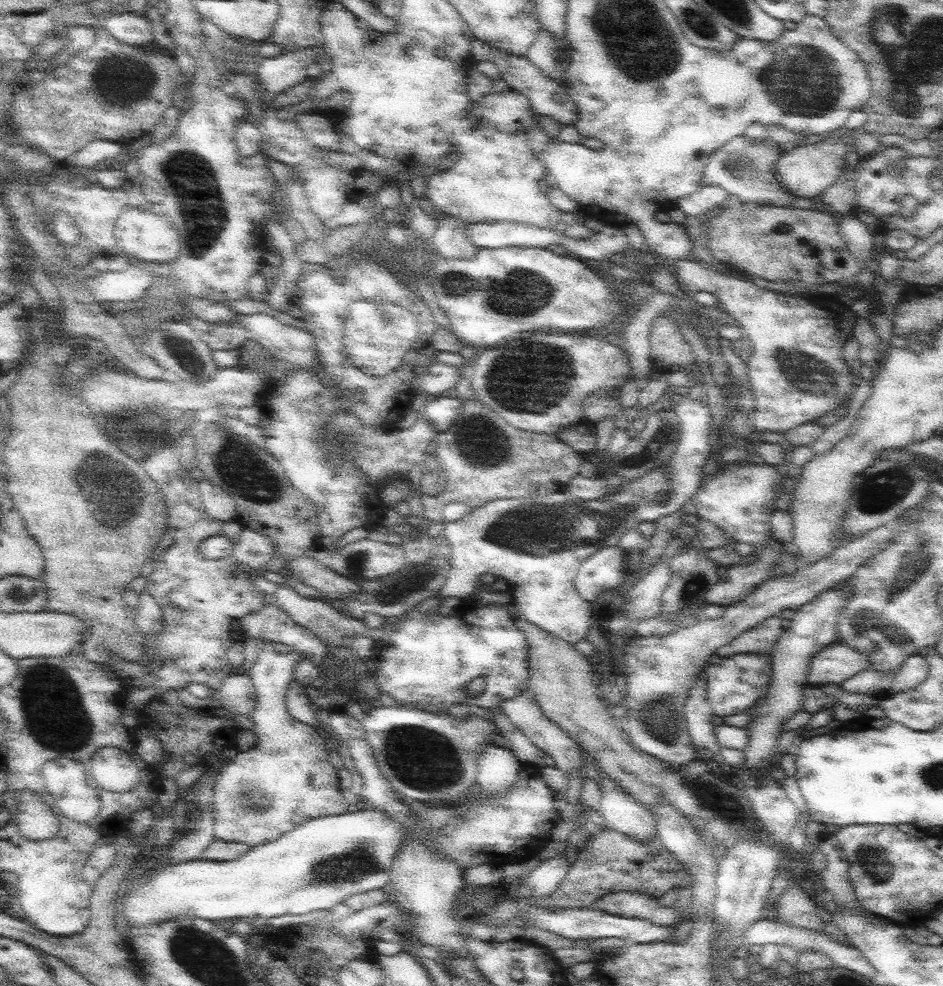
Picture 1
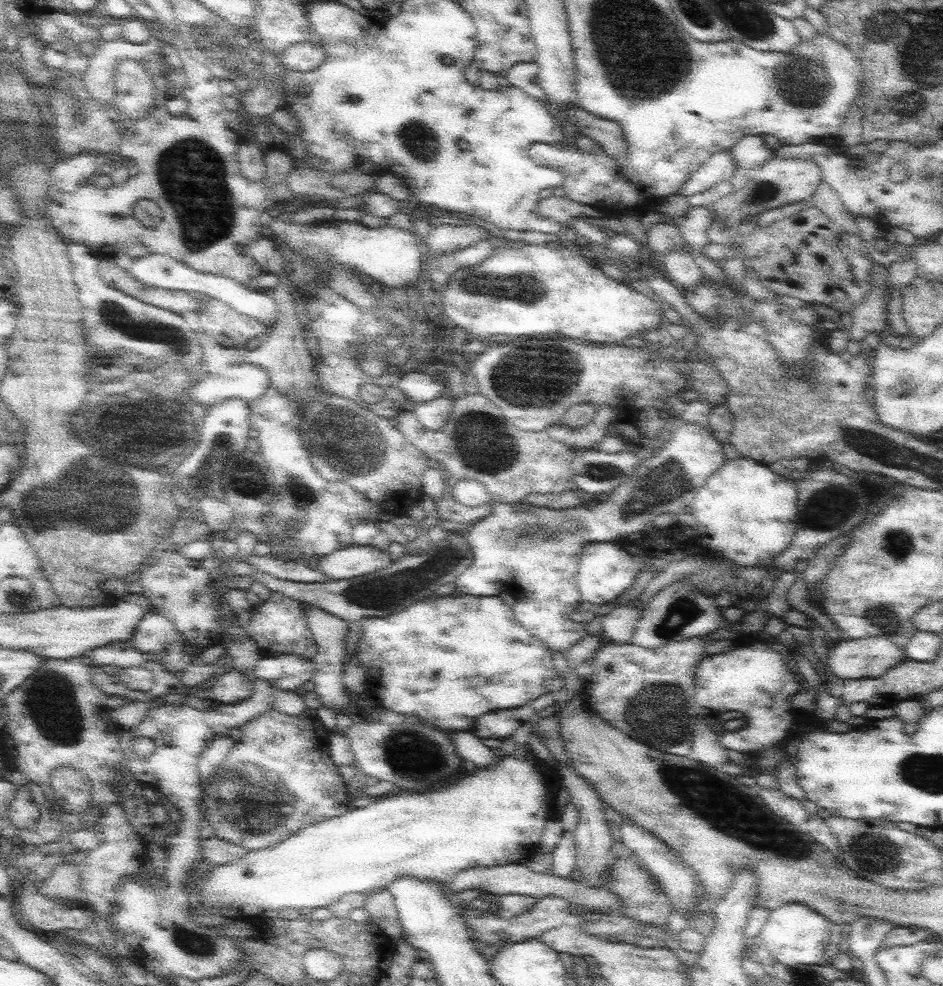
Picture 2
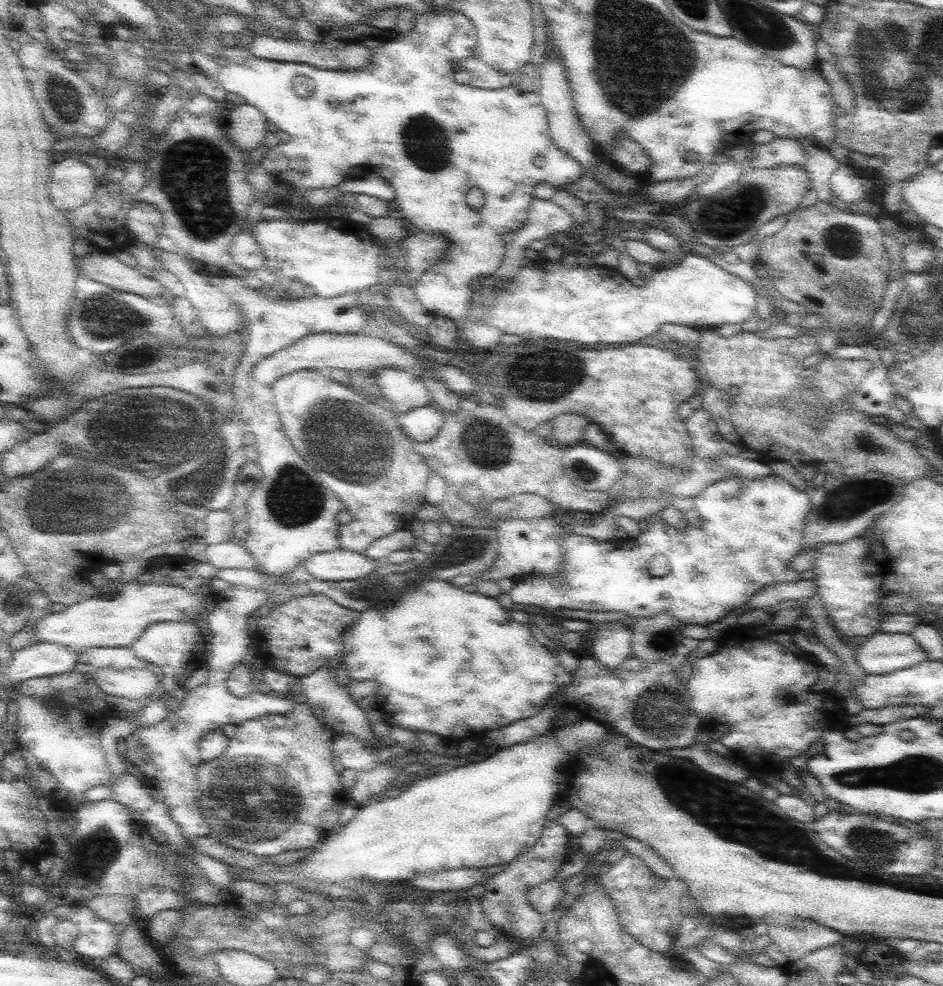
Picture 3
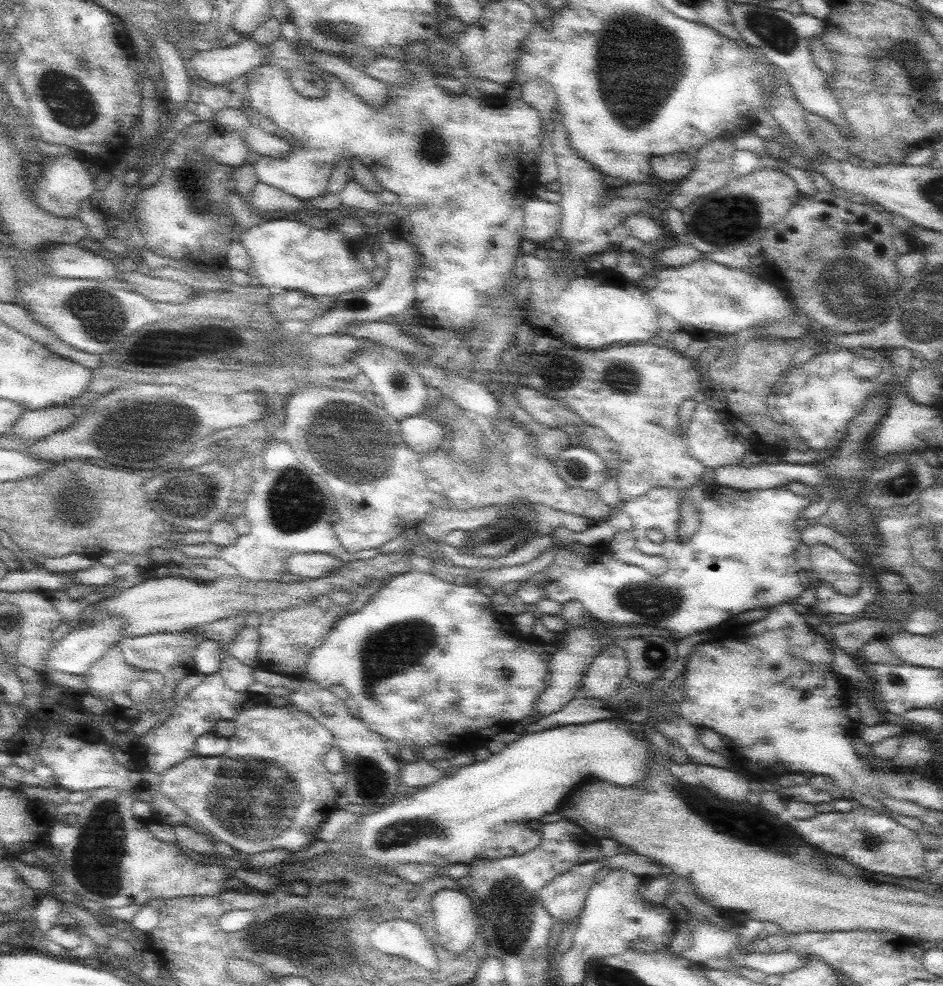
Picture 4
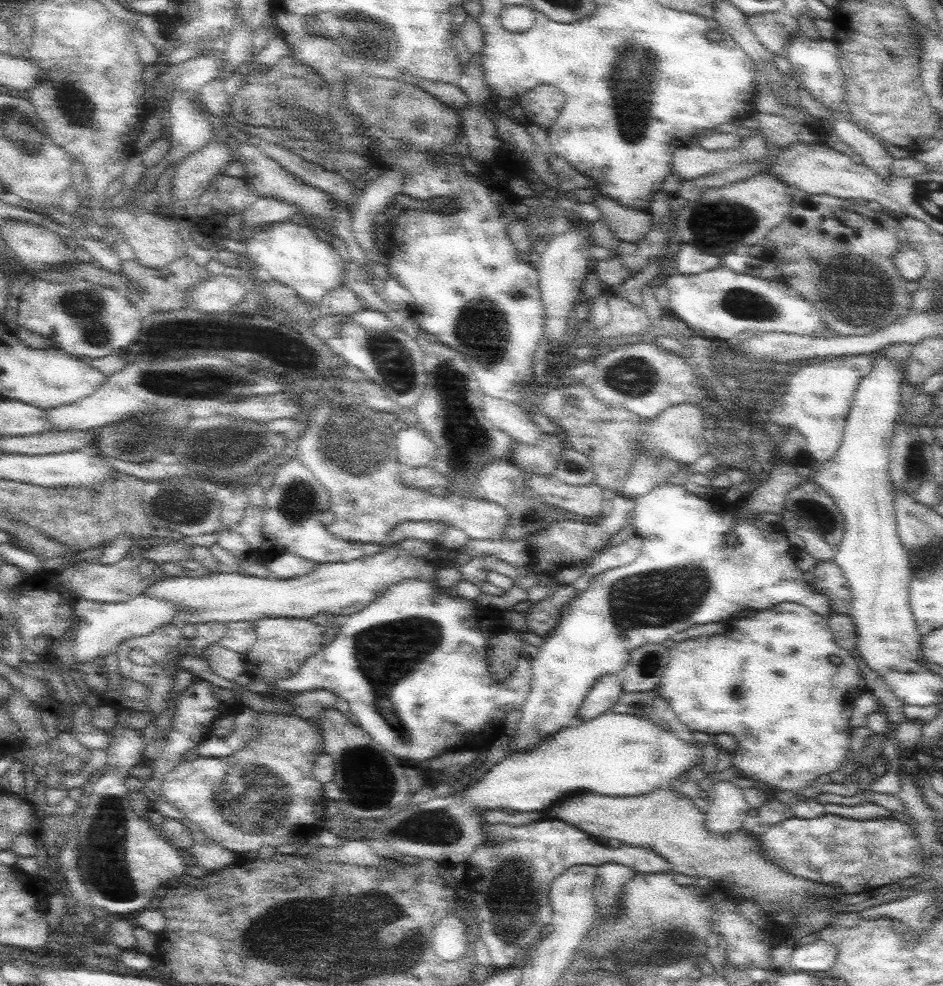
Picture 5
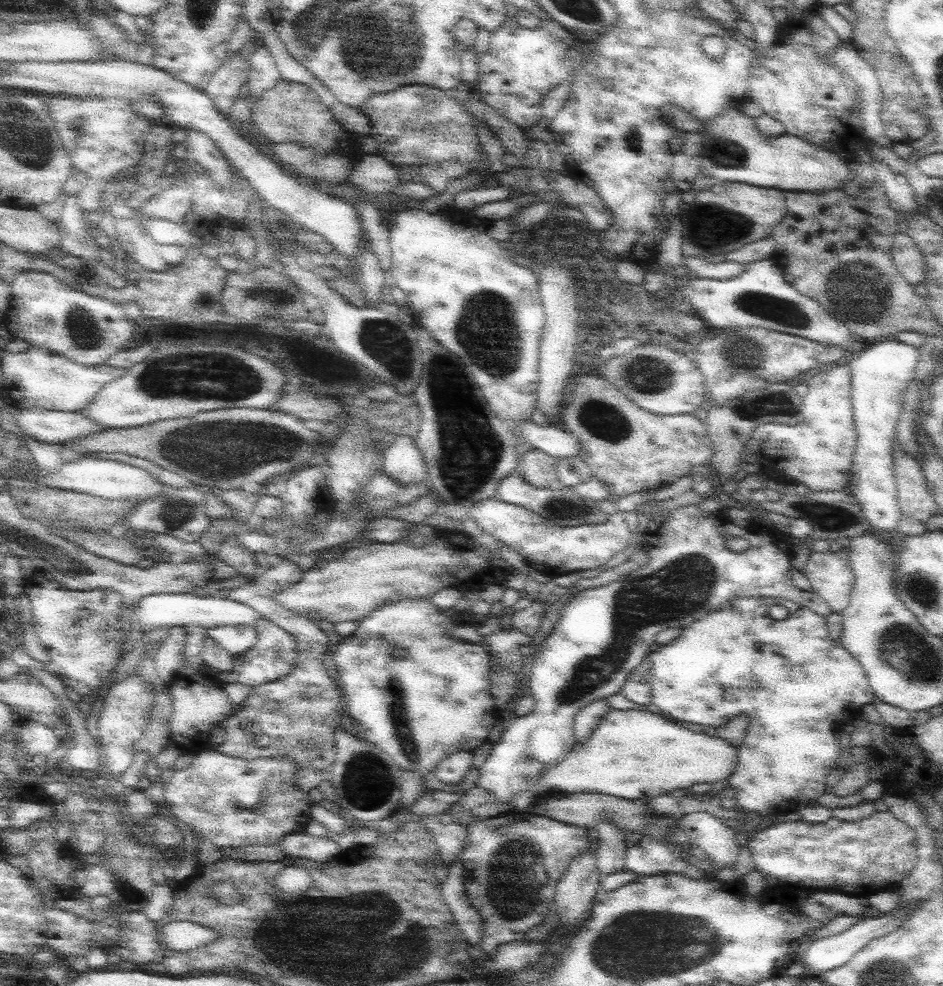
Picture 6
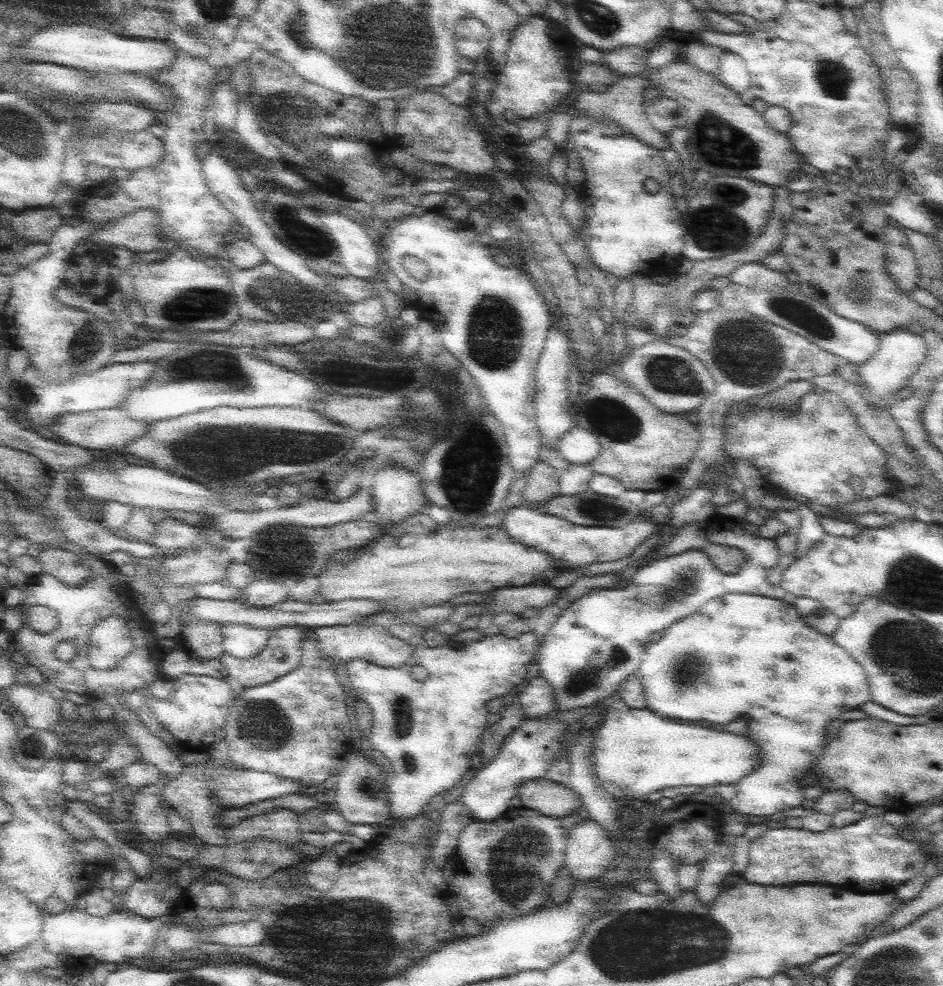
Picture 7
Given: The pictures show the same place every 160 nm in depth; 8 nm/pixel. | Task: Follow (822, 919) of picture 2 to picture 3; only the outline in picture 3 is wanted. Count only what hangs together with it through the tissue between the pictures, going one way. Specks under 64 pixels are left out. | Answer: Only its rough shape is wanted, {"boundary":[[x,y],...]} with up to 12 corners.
{"boundary":[[806,920],[770,924],[767,934],[788,961],[834,946],[841,932]]}

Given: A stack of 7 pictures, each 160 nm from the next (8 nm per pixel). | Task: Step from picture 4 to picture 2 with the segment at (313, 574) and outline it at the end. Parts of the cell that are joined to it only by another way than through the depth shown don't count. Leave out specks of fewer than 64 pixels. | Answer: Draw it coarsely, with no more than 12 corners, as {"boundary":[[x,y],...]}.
{"boundary":[[352,544],[319,559],[330,581],[388,568],[395,559],[371,544]]}

